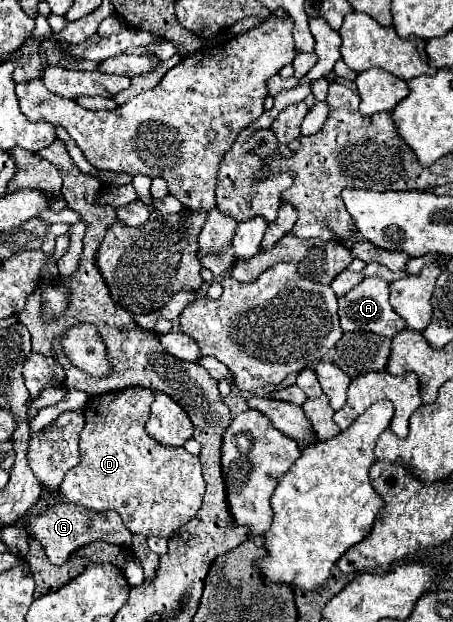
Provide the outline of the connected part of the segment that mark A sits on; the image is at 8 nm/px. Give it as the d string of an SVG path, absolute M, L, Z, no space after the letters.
M379 277L363 279L347 295L339 297L339 319L341 319L341 329L345 333L363 329L363 331L371 331L371 333L377 333L383 337L393 337L397 331L401 331L405 327L403 319L389 305L389 283Z

